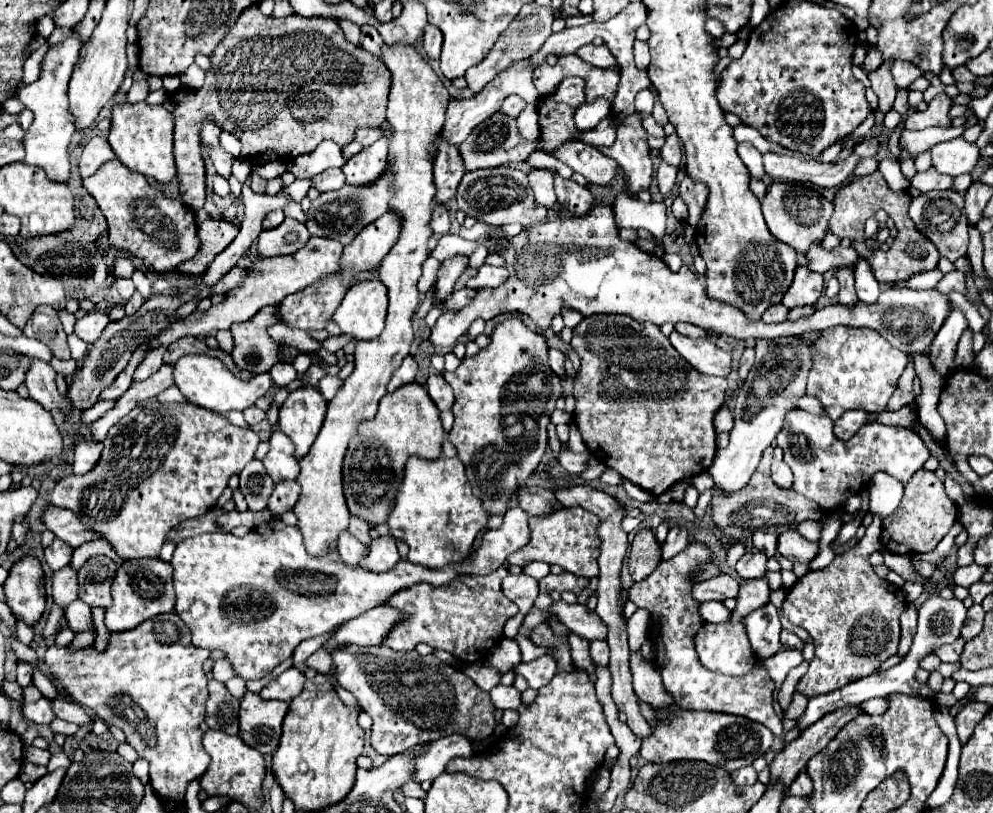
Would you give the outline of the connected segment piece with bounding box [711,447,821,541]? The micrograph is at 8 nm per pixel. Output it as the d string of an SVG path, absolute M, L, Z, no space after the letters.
M773 447L765 449L759 469L753 473L753 477L745 489L735 491L731 495L715 489L713 499L711 499L713 521L721 527L721 531L725 533L727 539L731 539L731 541L745 539L745 537L749 537L747 533L753 533L757 529L779 535L779 533L793 529L793 523L801 523L807 519L813 519L813 521L821 519L821 511L819 511L819 507L815 507L815 503L811 503L809 499L803 499L803 495L797 495L793 489L781 489L773 483L771 475L769 475L771 457L773 457Z

